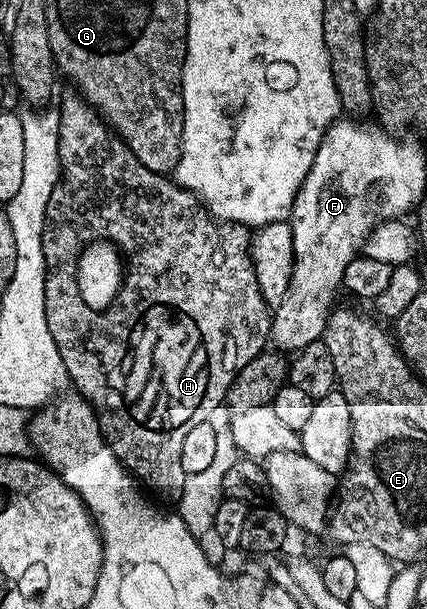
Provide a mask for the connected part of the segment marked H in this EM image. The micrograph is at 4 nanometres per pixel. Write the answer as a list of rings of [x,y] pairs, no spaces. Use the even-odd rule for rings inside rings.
[[[71,92],[66,99],[63,100],[62,106],[57,107],[58,111],[58,164],[60,167],[60,177],[56,188],[52,192],[52,196],[48,200],[48,208],[46,209],[46,217],[42,228],[42,264],[44,267],[44,288],[42,289],[42,303],[44,304],[44,316],[48,320],[48,332],[52,332],[52,340],[56,340],[56,348],[60,360],[64,364],[69,381],[74,381],[74,386],[79,395],[85,401],[94,407],[94,413],[98,420],[98,428],[102,431],[102,435],[106,437],[106,443],[112,448],[112,452],[117,456],[119,462],[130,471],[131,475],[147,491],[155,490],[162,498],[167,498],[170,504],[177,503],[182,497],[182,489],[186,483],[186,473],[181,464],[181,453],[183,451],[184,438],[196,424],[211,421],[215,416],[214,409],[225,403],[228,388],[233,384],[234,377],[240,370],[260,353],[267,349],[268,339],[270,337],[270,319],[272,317],[271,307],[267,306],[262,299],[262,293],[258,287],[258,281],[254,275],[254,264],[250,261],[250,247],[252,245],[252,234],[246,226],[242,224],[219,224],[208,213],[203,201],[198,195],[192,191],[179,186],[177,182],[171,180],[167,175],[157,174],[148,168],[144,168],[144,164],[140,164],[140,160],[136,160],[136,156],[132,156],[132,152],[123,144],[121,138],[112,136],[111,127],[107,126],[102,120],[102,115],[86,103],[85,98],[77,93]],[[95,240],[109,240],[127,259],[134,258],[138,254],[138,258],[142,261],[142,270],[138,266],[129,267],[128,273],[125,275],[122,289],[118,291],[117,299],[113,304],[122,314],[128,312],[126,318],[130,318],[132,312],[144,312],[144,318],[138,320],[138,344],[136,344],[136,352],[134,354],[144,354],[134,358],[134,362],[142,364],[139,372],[130,374],[130,382],[106,382],[106,374],[102,374],[102,370],[98,370],[98,374],[90,374],[90,370],[86,370],[86,366],[90,366],[90,362],[86,362],[86,358],[82,358],[82,342],[86,342],[86,334],[90,334],[90,330],[94,326],[82,326],[82,305],[84,300],[78,295],[78,261],[82,255],[82,251]]]

